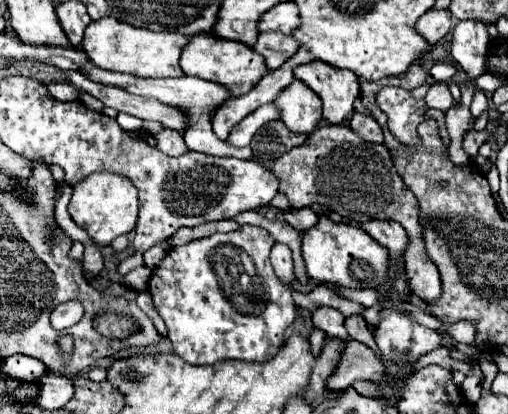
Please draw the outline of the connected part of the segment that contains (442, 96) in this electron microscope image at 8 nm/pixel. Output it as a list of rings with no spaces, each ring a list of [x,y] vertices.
[[[432,84],[430,90],[428,90],[428,94],[426,94],[426,104],[430,108],[446,112],[454,104],[454,98],[452,98],[452,94],[450,94],[450,90],[448,90],[446,84]]]

